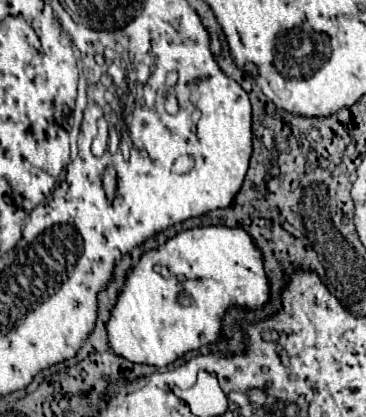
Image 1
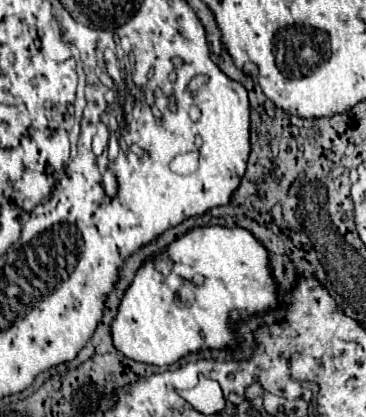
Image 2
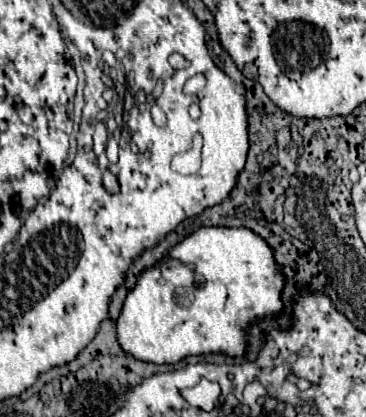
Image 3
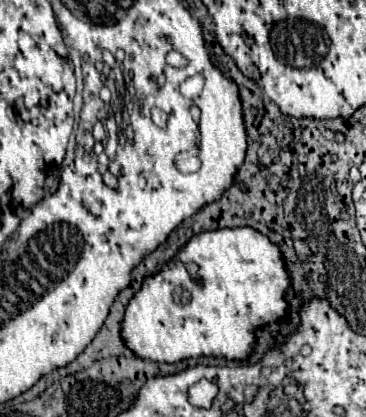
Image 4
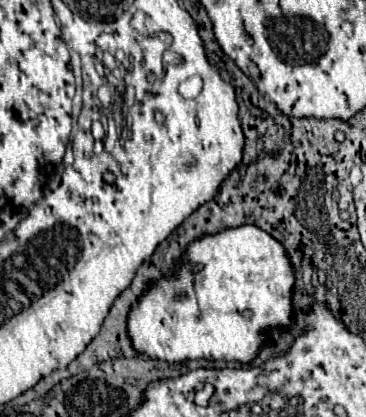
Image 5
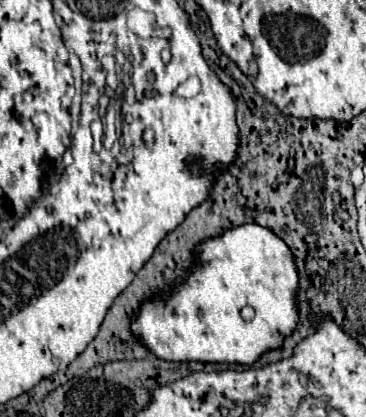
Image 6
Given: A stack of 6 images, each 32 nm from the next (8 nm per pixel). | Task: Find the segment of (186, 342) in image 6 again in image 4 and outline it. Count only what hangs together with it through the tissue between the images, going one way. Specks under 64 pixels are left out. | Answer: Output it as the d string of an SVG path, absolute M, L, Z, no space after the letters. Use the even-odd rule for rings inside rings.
M250 226L220 228L220 232L200 232L200 236L188 240L188 244L176 252L176 258L158 274L144 278L142 288L128 302L122 322L122 338L136 356L154 362L172 364L200 356L248 360L256 346L256 330L266 324L286 320L288 288L290 274L286 270L282 252L266 234Z

